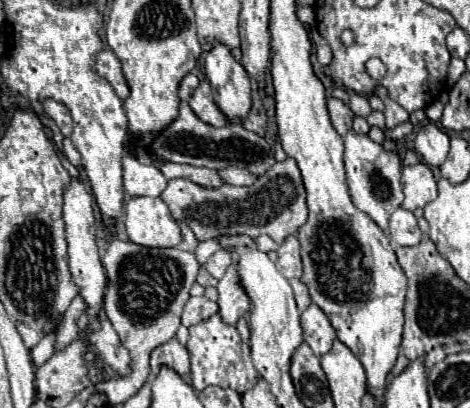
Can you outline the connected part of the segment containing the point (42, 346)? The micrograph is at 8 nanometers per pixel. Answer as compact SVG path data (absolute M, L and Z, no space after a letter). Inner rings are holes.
M63 315L59 317L59 321L57 321L57 325L53 327L53 333L47 333L33 349L31 349L31 359L33 359L33 363L39 367L39 365L43 365L53 353L55 353L55 329L59 327L59 323L61 323L61 319L63 319Z

